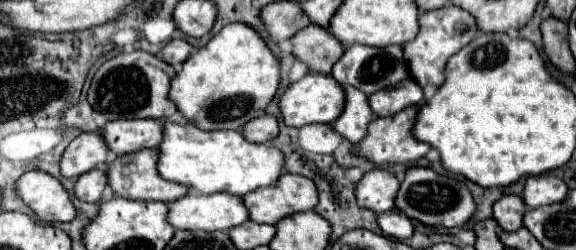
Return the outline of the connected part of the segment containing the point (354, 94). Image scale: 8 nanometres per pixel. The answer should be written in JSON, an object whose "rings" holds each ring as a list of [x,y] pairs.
{"rings":[[[346,87],[346,107],[344,113],[332,123],[332,127],[344,135],[350,143],[360,143],[368,133],[368,123],[374,119],[374,113],[368,105],[368,95],[360,89]]]}

